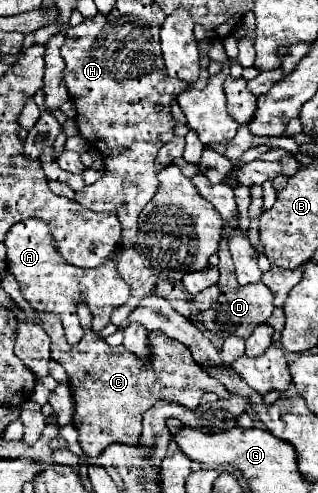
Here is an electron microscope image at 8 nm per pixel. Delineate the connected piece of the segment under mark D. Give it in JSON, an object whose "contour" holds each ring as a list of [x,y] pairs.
{"contour":[[[230,219],[230,221],[224,221],[224,229],[222,229],[222,239],[220,239],[220,247],[218,247],[218,257],[220,257],[220,263],[218,263],[218,269],[220,269],[220,279],[224,279],[221,283],[218,283],[220,295],[218,303],[204,311],[204,327],[216,335],[220,335],[220,339],[228,339],[230,335],[236,335],[236,337],[242,337],[242,339],[248,339],[252,335],[252,331],[264,323],[268,319],[268,315],[272,315],[272,291],[258,283],[254,287],[244,287],[236,281],[236,275],[234,275],[234,263],[232,263],[232,257],[230,257],[230,251],[228,251],[228,239],[234,235],[234,231],[238,229],[238,219]]]}

